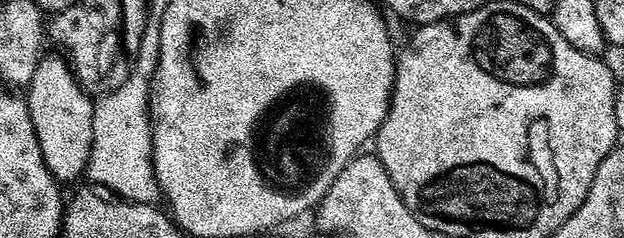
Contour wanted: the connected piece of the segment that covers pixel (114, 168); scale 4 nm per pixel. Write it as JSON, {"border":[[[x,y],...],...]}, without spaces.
{"border":[[[152,21],[144,31],[130,77],[126,77],[118,89],[99,96],[94,103],[94,141],[88,158],[87,178],[92,178],[89,180],[95,186],[132,203],[155,204],[161,198],[152,164],[152,117],[148,109],[159,53],[160,24]]]}

